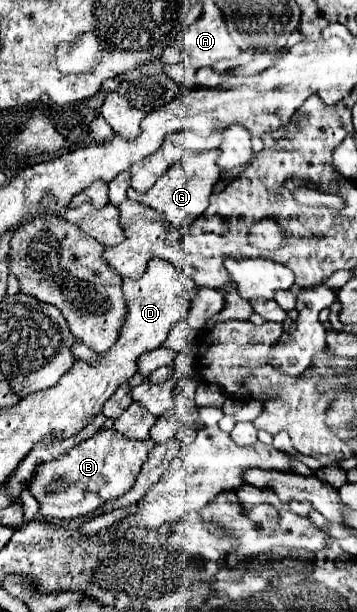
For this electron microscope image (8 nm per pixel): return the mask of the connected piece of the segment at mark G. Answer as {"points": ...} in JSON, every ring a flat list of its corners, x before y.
{"points":[[219,150,183,156,153,184,153,188,149,192,137,194,129,188,127,198,161,212,165,228,169,228,169,230,191,226,195,220,199,220,205,214,205,208,209,206,209,196,213,192,213,186,219,180,221,170,217,168,217,154,219,154]]}

